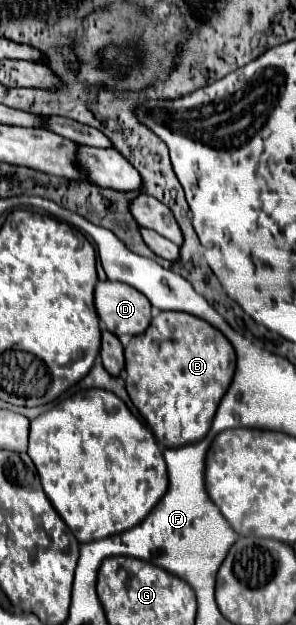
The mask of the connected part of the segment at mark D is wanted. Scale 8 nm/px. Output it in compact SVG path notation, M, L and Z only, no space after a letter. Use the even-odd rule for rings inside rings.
M99 281L95 285L95 309L99 319L117 337L137 335L151 321L151 303L125 283Z

